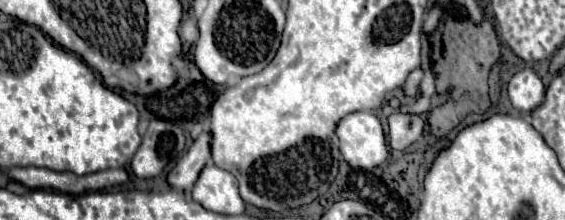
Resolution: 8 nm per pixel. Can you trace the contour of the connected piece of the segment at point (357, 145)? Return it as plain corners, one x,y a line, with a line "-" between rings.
373,112
347,114
337,124
341,154
351,168
371,170
389,158
383,126

